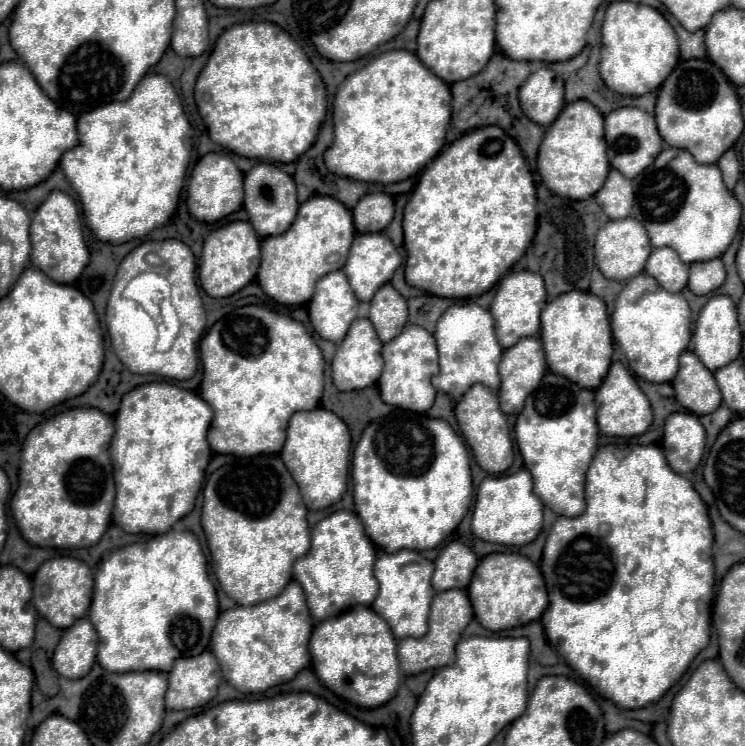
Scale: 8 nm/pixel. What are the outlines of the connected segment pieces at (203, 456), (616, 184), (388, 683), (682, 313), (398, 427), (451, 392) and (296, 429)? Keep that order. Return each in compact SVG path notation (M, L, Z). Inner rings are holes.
M150 382L130 390L116 412L116 434L110 444L110 458L114 466L116 502L112 520L128 534L164 534L180 518L194 510L196 496L200 492L204 470L212 458L212 450L206 440L208 426L212 422L212 408L194 392L182 390L168 382Z
M610 170L604 188L596 192L594 200L600 204L608 218L626 218L634 204L634 190L632 180L624 178L620 172Z
M354 606L352 610L318 622L310 638L310 654L312 668L320 682L352 704L378 708L396 696L400 680L396 640L388 624L376 616L370 606Z
M644 272L626 282L624 290L616 298L612 334L624 350L630 368L640 378L648 382L672 382L678 372L678 358L688 348L692 338L690 306L680 292L664 292L664 288L653 282Z
M394 410L366 426L352 454L352 482L356 514L362 520L368 538L390 554L404 548L418 552L436 548L454 532L472 504L470 456L464 440L446 420L404 410Z
M478 304L450 306L440 316L434 338L436 338L436 346L438 346L438 356L440 356L440 370L432 378L432 384L436 390L448 394L452 400L460 400L462 394L476 382L498 392L498 388L500 388L498 364L500 364L500 356L502 356L502 346L496 340L494 320L486 308L482 308Z
M326 408L296 412L290 418L286 444L280 452L280 458L290 470L292 478L296 480L308 510L318 511L328 508L342 498L350 474L352 445L348 426Z

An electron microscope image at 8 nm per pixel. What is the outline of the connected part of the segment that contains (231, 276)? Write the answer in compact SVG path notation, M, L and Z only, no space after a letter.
M230 222L216 228L204 242L198 278L204 292L212 298L226 298L242 290L256 278L260 266L260 238L250 222Z

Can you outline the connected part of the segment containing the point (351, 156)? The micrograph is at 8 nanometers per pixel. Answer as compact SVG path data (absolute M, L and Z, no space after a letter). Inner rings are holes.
M390 50L370 59L365 66L350 74L334 96L334 142L324 152L328 170L340 178L352 178L376 184L394 184L420 174L434 160L444 142L450 124L450 86L432 74L414 52Z

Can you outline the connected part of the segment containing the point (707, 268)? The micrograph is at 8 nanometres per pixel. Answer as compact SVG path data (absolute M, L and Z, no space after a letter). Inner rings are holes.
M720 258L690 264L688 288L694 294L710 294L716 288L720 288L724 284L724 280L726 280L726 270L724 270L724 264Z

